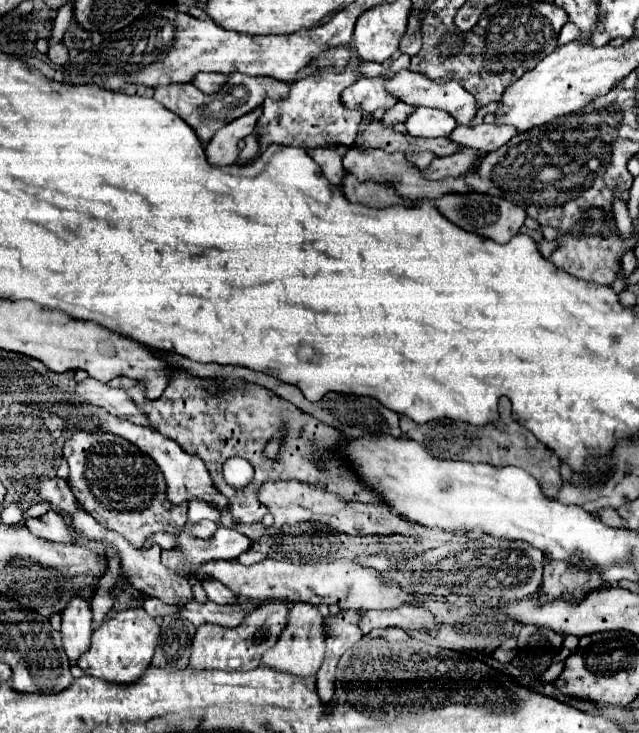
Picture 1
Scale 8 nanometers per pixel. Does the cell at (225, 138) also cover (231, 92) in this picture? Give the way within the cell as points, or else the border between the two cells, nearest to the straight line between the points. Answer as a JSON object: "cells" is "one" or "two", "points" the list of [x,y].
{"cells":"two","points":[[205,146],[212,140],[216,131],[225,127],[228,123],[232,123],[232,121],[247,115],[250,111],[255,111],[258,107],[261,107]]}

